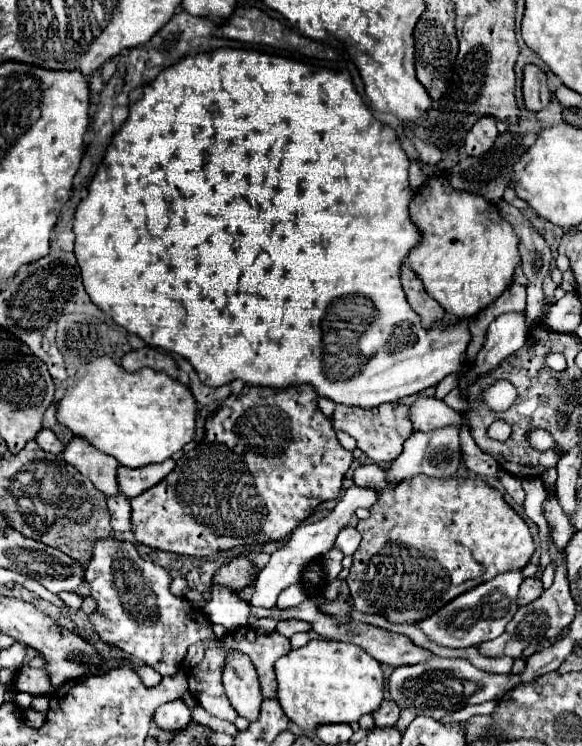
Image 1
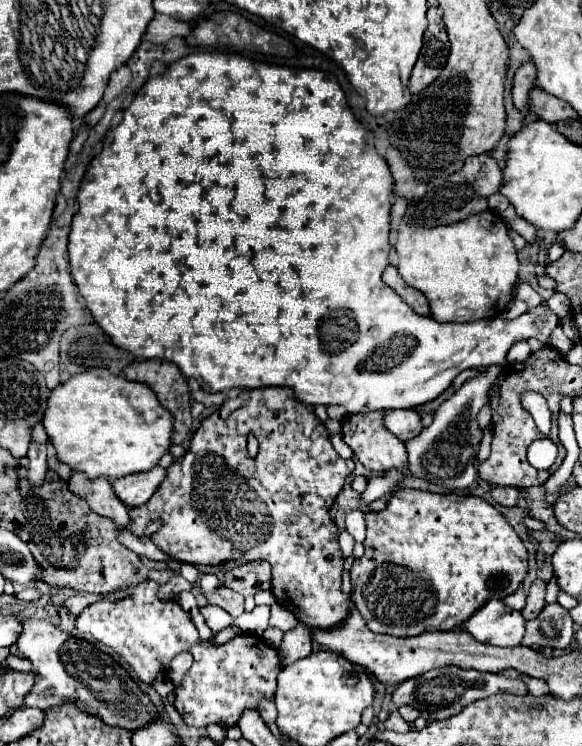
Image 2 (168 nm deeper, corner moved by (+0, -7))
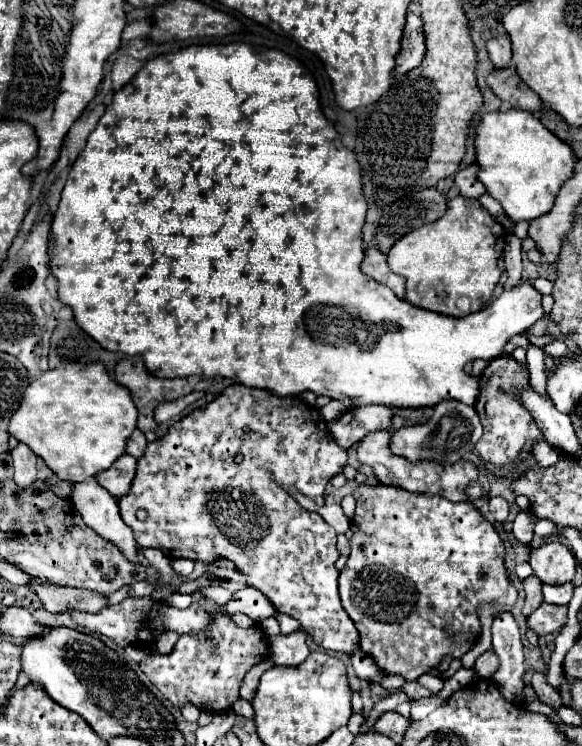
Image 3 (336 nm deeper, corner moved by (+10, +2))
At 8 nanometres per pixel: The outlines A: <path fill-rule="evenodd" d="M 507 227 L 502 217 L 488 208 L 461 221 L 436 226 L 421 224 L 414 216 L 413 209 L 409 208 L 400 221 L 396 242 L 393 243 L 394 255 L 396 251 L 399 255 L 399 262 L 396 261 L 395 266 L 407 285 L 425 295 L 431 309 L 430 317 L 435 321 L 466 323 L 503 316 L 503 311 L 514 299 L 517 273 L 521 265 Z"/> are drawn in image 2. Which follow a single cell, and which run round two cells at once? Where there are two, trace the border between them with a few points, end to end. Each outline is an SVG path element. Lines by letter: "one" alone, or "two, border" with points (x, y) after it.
A: one

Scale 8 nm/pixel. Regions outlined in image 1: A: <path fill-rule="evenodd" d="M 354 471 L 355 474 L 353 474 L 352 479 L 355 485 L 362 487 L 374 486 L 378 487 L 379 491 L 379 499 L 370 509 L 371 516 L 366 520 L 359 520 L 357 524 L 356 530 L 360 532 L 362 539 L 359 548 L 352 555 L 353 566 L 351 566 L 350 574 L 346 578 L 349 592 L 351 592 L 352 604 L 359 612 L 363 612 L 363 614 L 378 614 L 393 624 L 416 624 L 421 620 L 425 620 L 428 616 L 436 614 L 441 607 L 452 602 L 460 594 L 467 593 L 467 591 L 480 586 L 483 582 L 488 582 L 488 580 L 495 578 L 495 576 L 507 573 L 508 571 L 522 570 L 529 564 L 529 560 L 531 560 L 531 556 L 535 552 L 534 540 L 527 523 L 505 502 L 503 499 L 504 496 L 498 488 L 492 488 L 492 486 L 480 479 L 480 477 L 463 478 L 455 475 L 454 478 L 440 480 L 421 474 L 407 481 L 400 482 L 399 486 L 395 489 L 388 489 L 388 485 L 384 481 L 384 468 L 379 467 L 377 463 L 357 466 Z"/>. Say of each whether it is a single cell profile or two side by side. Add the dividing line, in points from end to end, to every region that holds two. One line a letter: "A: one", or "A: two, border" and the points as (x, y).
A: one

